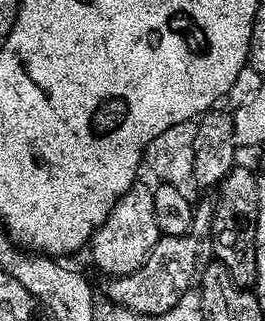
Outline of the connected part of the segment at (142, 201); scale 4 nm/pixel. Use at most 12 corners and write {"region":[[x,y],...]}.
{"region":[[149,185],[130,186],[88,251],[106,276],[136,272],[158,242]]}

